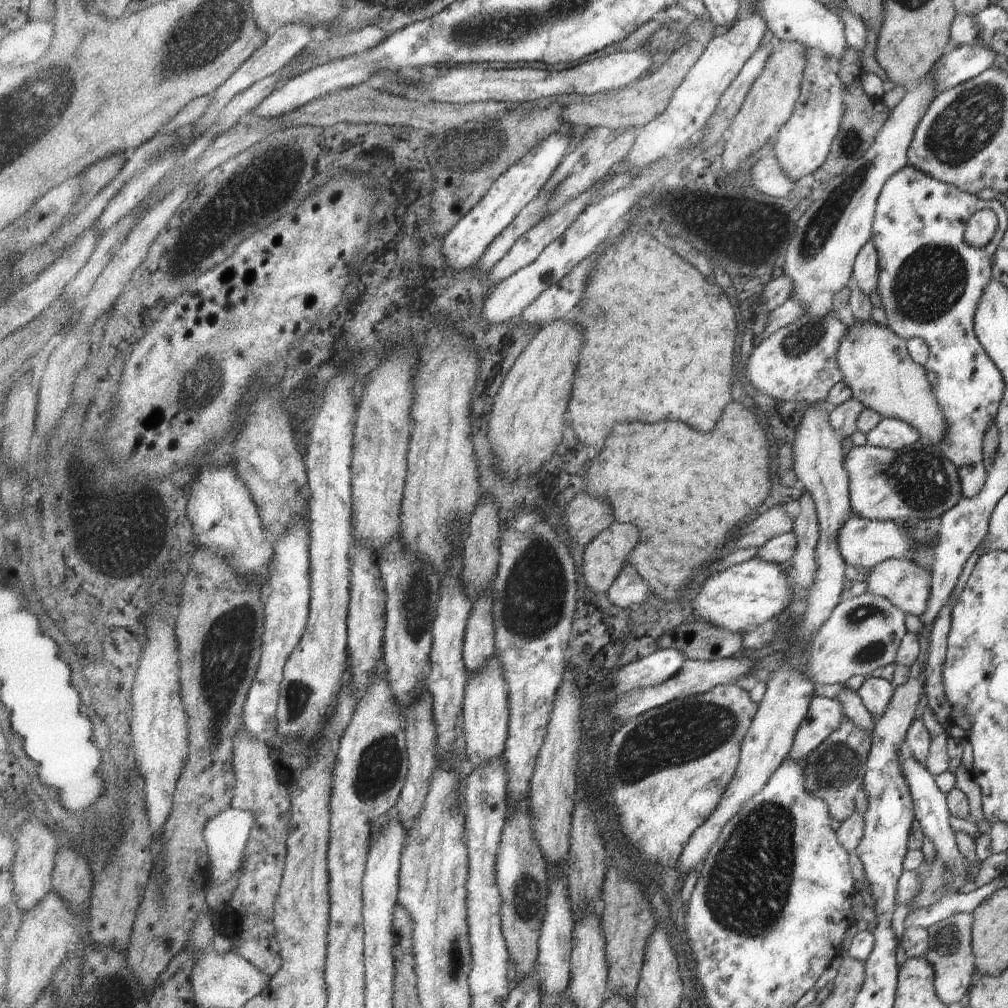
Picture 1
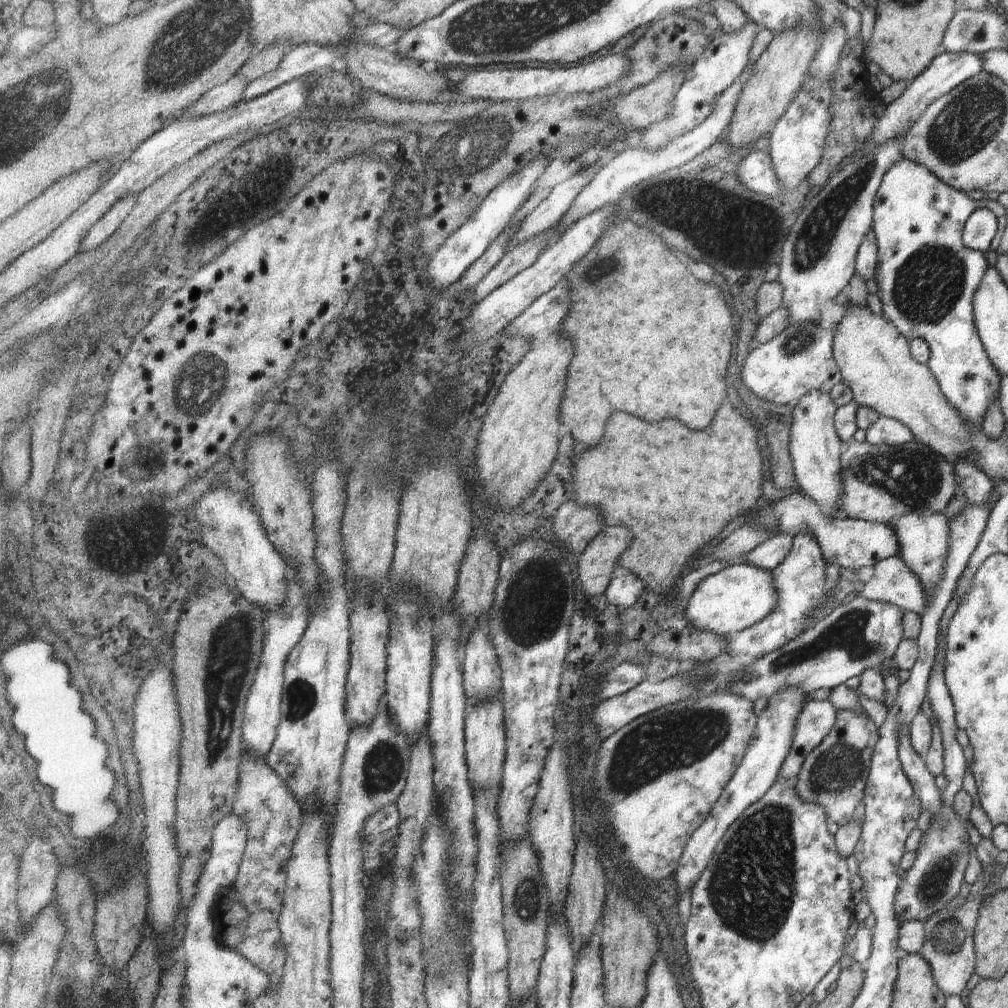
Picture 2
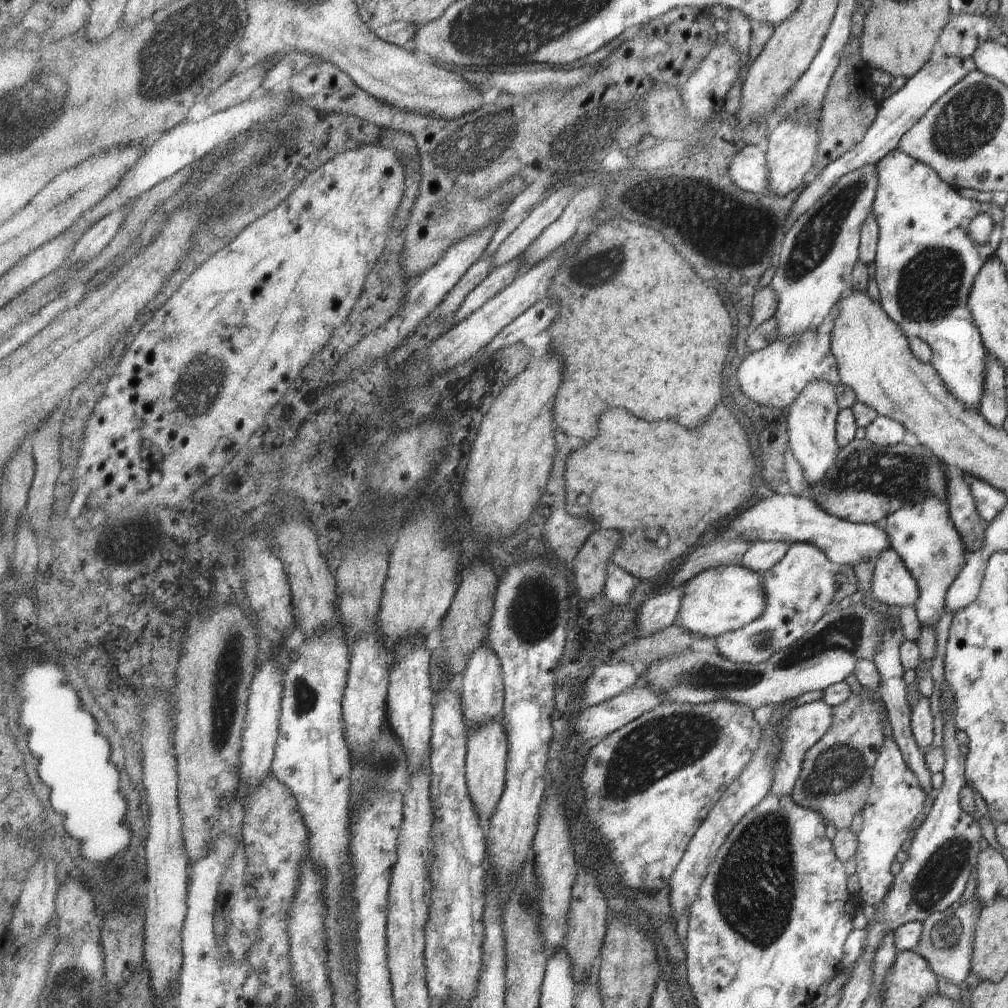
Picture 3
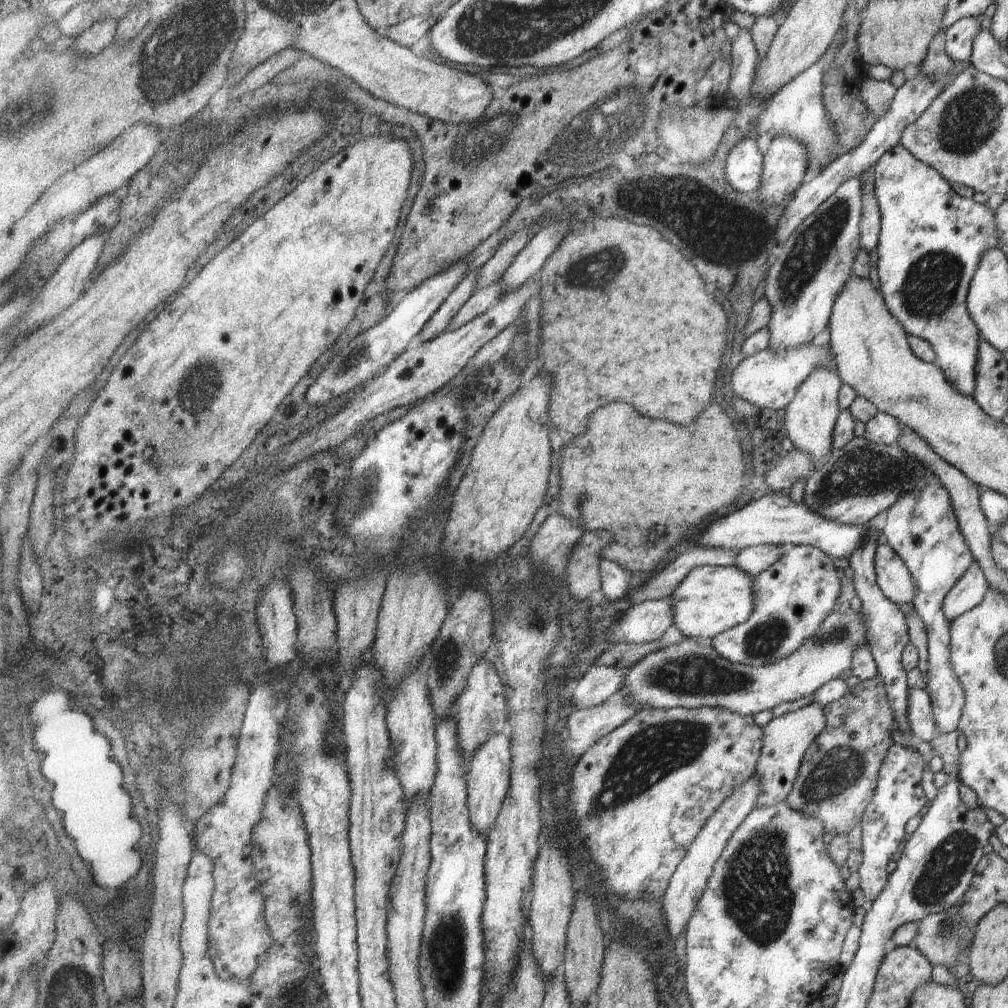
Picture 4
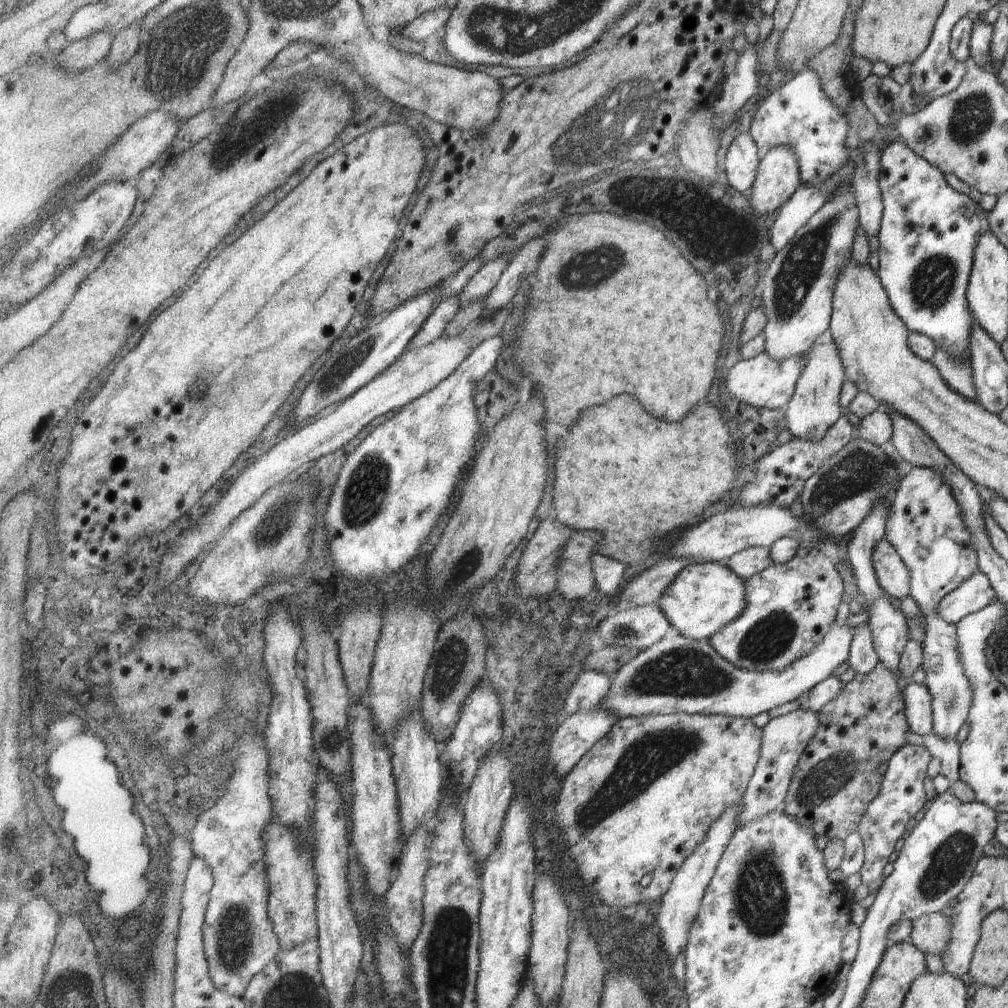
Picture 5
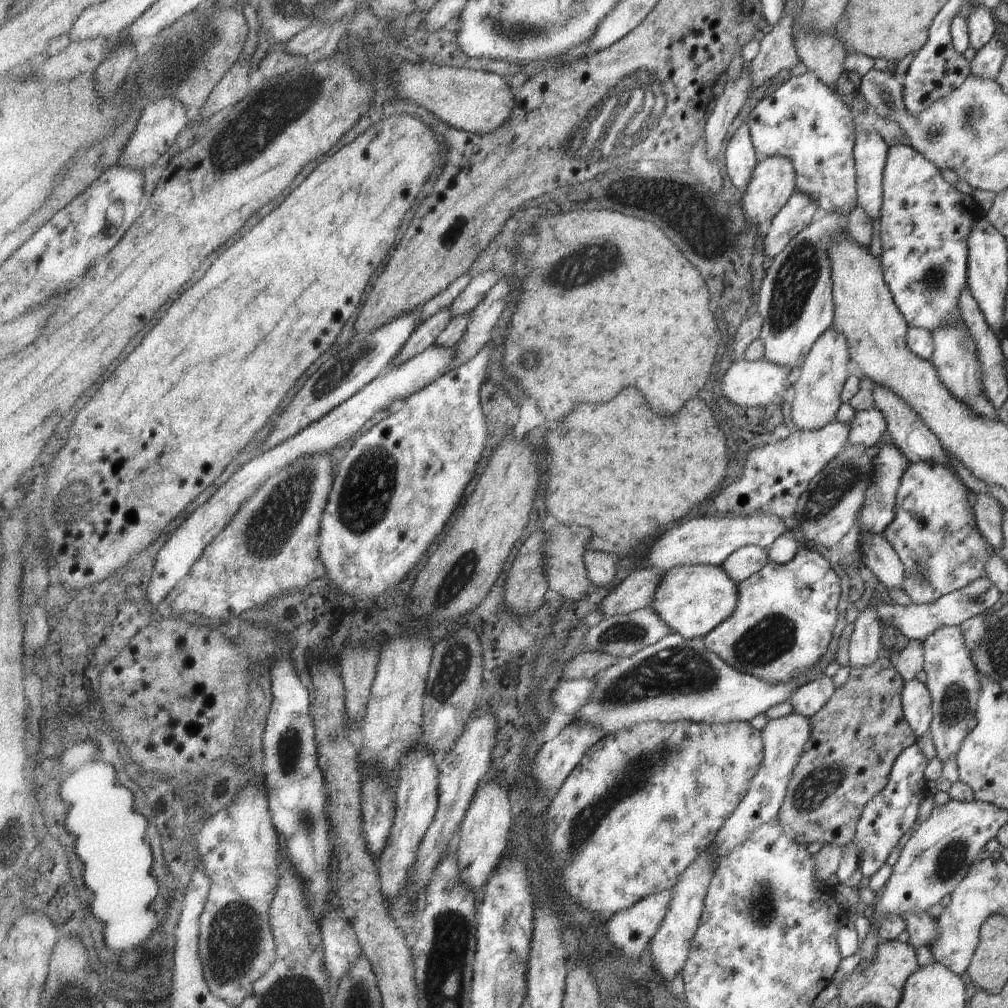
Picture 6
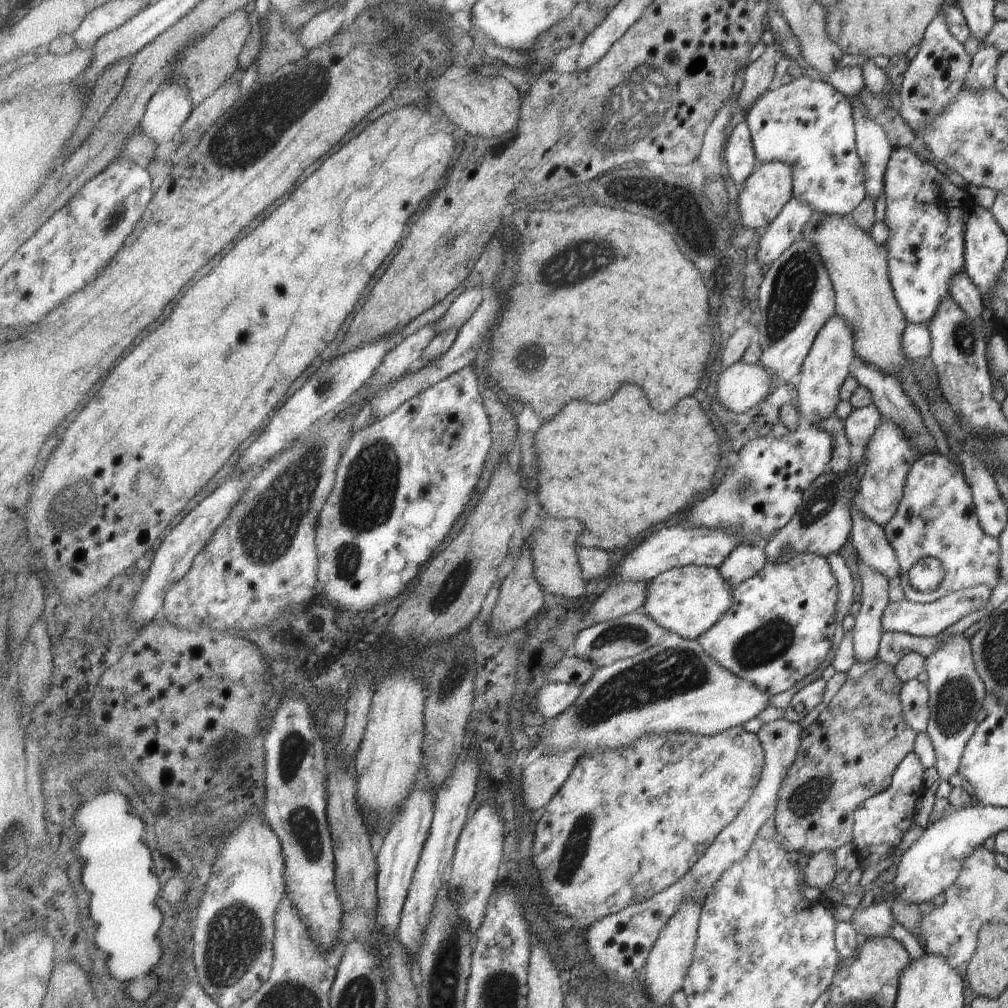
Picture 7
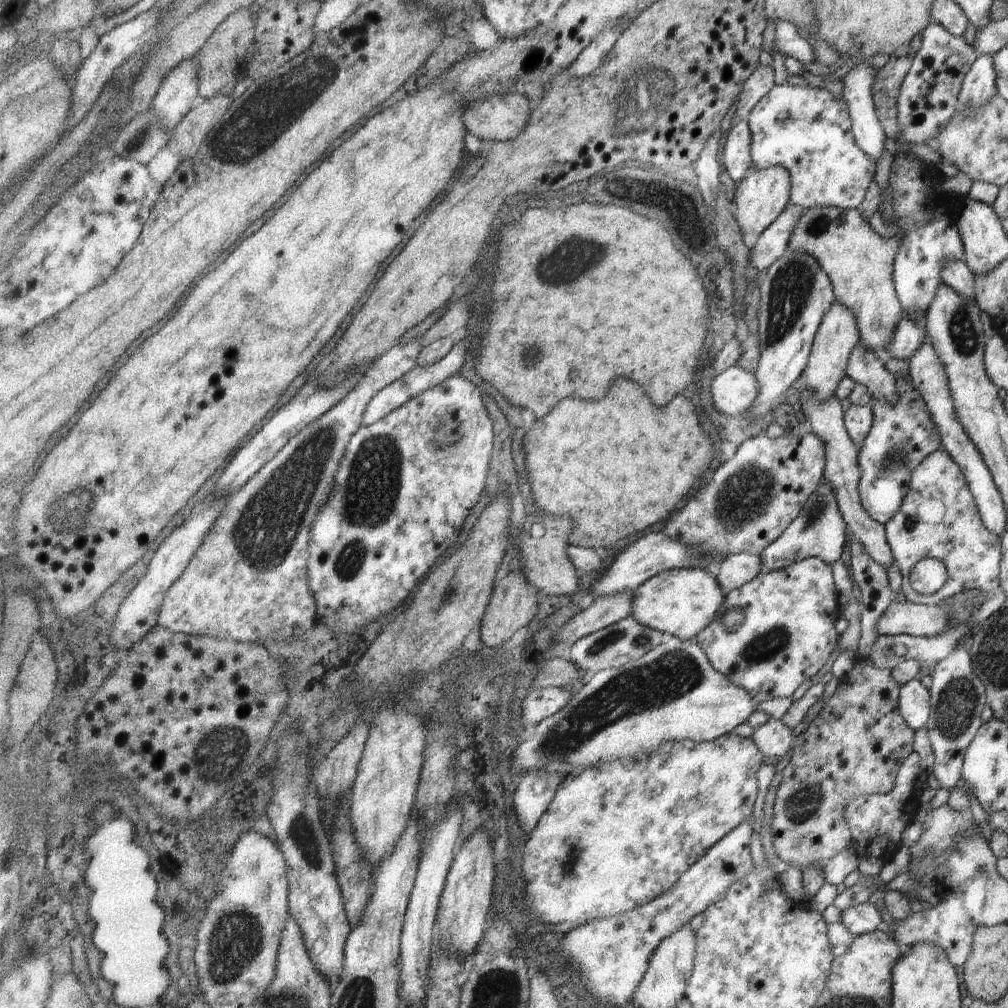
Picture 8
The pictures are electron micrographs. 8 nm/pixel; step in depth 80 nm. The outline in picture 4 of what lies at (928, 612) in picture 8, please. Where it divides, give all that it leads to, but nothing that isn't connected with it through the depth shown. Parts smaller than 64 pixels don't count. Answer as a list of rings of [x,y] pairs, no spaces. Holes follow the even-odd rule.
[[[973,560],[942,600],[941,612],[945,620],[951,622],[976,607],[983,600],[987,589],[985,577]]]

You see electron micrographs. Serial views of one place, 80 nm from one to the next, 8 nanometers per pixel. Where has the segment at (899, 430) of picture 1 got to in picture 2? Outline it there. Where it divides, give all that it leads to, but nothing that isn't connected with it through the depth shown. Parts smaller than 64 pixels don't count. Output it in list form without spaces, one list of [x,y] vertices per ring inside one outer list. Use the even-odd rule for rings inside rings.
[[[879,417],[865,429],[865,441],[875,446],[896,447],[911,440],[911,431],[904,424],[889,417]]]

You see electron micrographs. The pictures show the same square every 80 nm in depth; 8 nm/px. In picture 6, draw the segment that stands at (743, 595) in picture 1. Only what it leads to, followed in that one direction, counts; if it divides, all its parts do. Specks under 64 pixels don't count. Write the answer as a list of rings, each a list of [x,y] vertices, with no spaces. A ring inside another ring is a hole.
[[[689,565],[668,570],[656,593],[651,608],[671,630],[689,639],[704,638],[736,611],[740,590],[723,567]]]

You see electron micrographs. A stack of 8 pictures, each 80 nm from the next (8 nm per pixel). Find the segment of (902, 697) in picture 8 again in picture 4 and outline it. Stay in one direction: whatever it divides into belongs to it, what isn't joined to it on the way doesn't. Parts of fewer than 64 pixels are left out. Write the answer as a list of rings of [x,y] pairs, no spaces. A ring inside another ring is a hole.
[[[923,688],[908,690],[906,717],[917,741],[929,742],[935,734],[930,698]]]

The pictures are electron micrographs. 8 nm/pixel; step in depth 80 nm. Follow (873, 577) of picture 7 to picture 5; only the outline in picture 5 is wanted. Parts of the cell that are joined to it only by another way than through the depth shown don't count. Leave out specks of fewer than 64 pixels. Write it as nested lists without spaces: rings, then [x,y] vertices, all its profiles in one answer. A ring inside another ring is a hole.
[[[863,616],[859,617],[858,625],[853,630],[846,661],[855,673],[868,673],[878,658],[872,645],[869,625]]]

